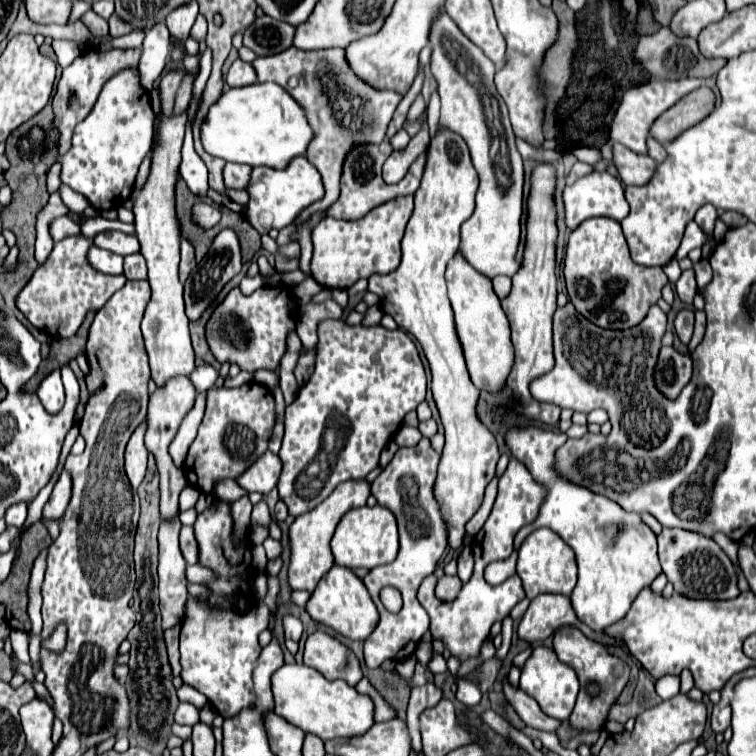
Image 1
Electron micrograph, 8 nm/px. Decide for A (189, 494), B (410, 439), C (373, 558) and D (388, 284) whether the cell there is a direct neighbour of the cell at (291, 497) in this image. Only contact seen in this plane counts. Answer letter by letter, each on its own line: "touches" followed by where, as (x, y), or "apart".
A: apart
B: touches (396, 431)
C: apart
D: touches (408, 334)

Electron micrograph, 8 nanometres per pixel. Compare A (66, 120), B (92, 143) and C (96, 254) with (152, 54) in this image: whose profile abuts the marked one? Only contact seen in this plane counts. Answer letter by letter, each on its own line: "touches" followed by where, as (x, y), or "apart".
A: touches (138, 58)
B: touches (140, 83)
C: apart

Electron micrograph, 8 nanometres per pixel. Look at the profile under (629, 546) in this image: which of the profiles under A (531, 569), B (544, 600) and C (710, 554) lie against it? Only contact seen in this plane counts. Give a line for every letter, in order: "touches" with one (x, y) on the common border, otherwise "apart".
A: touches (565, 543)
B: touches (574, 611)
C: touches (658, 554)

